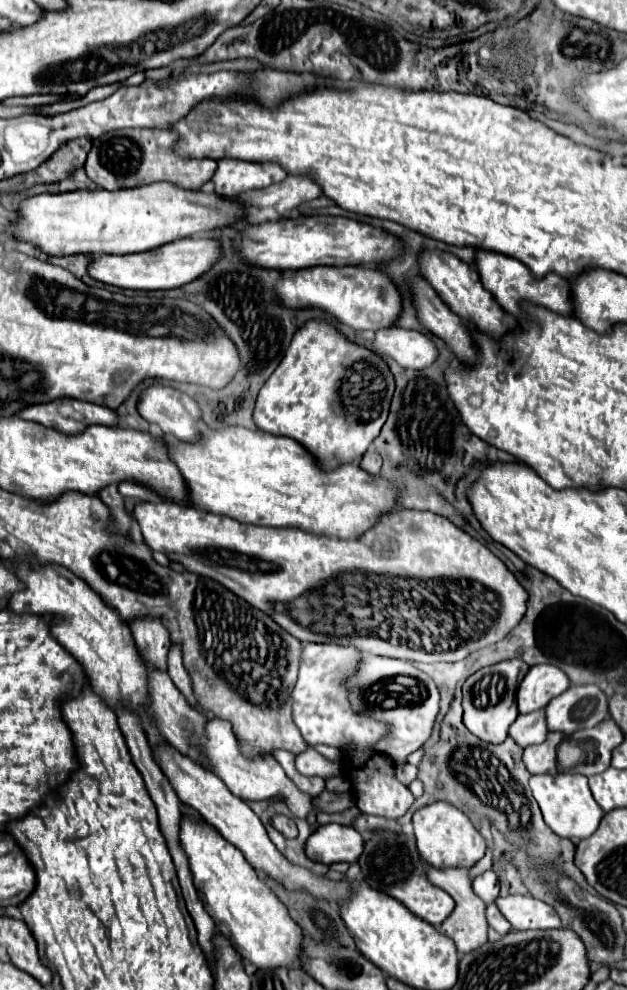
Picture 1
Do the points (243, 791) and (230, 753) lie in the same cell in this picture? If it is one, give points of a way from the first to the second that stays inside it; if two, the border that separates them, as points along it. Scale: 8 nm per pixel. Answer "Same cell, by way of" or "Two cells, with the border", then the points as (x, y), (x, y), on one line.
Same cell, by way of (246, 790), (248, 782), (233, 769)

